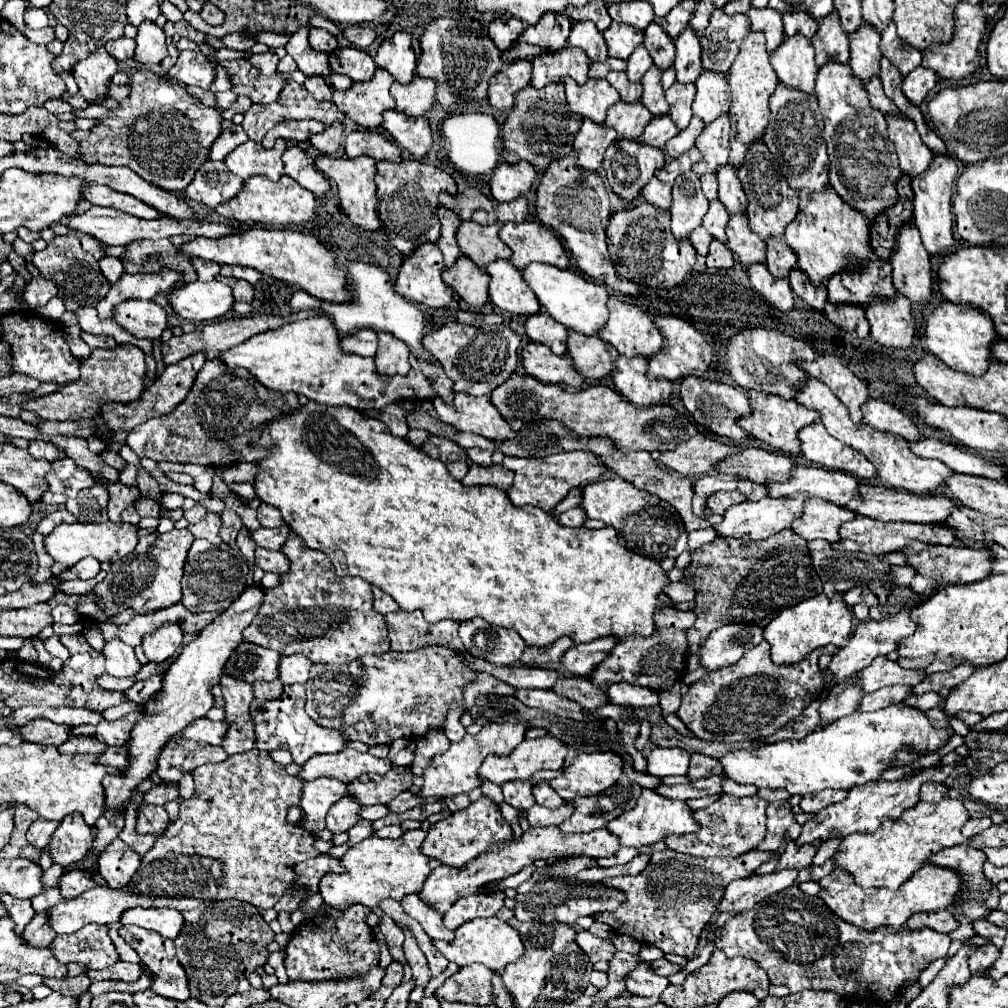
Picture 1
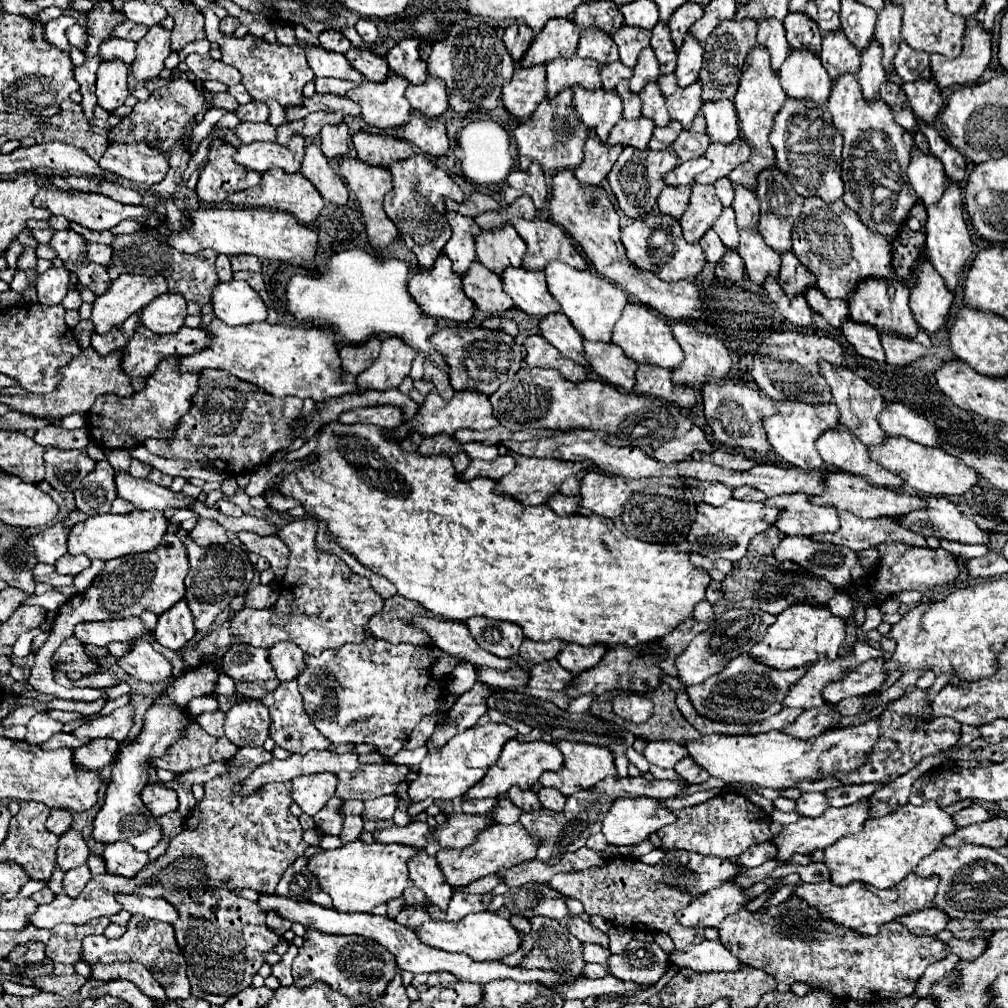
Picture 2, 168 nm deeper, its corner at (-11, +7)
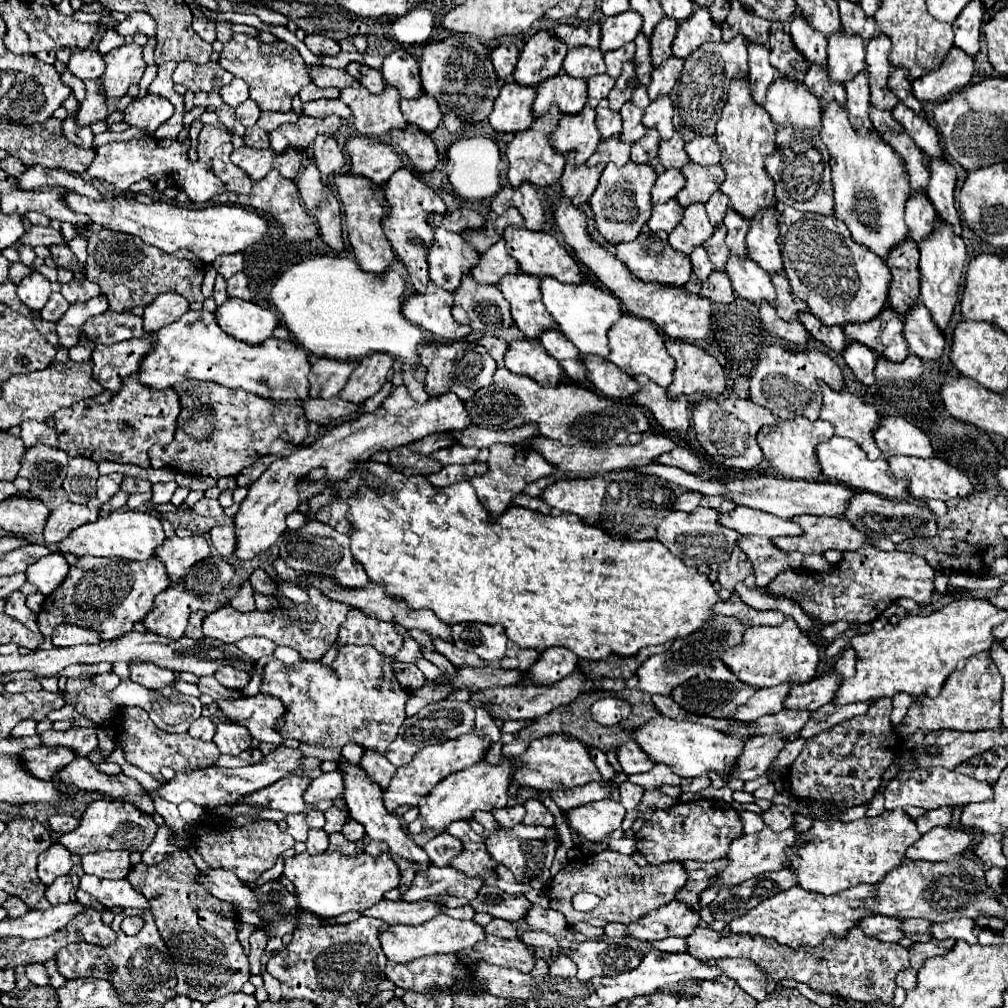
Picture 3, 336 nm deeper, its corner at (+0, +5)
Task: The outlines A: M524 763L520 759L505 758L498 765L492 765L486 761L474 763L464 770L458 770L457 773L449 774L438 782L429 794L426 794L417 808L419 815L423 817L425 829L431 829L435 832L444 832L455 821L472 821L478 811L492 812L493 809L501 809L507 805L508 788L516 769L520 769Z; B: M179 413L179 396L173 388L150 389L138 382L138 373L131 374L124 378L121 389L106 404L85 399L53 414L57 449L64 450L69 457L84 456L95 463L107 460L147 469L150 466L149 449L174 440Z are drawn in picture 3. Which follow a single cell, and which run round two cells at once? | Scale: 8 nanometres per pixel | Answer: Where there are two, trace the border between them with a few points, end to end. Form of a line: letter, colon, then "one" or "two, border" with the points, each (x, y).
A: one
B: one

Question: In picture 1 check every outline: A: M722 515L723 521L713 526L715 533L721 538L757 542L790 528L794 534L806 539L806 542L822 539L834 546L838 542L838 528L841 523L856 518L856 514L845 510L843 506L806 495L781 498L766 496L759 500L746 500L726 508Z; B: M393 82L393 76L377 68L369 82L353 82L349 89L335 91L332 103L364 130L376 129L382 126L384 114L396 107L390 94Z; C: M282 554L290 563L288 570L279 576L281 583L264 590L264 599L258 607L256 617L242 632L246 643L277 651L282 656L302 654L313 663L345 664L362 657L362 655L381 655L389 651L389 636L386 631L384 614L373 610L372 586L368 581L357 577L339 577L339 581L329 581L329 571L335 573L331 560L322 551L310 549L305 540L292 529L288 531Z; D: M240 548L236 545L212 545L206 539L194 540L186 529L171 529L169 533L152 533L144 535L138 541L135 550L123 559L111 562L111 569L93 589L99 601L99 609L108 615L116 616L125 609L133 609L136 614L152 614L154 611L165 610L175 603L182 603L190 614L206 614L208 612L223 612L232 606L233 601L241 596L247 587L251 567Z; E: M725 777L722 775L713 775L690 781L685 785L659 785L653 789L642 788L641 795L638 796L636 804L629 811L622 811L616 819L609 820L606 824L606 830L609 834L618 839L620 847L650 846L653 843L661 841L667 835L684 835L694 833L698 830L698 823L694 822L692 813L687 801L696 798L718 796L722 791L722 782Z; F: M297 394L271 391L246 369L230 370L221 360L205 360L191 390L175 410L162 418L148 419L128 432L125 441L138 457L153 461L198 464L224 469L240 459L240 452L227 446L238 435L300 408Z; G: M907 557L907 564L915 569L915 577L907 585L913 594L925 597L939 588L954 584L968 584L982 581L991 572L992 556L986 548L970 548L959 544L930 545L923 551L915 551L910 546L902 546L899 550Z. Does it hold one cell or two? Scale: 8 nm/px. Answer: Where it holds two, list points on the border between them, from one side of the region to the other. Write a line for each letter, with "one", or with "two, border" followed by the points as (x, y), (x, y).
A: two, border (807, 497), (803, 501), (801, 513), (789, 525), (790, 527)
B: one
C: one
D: two, border (194, 540), (185, 555), (181, 572), (181, 601)
E: two, border (651, 790), (664, 797), (684, 800), (686, 802)
F: one
G: one

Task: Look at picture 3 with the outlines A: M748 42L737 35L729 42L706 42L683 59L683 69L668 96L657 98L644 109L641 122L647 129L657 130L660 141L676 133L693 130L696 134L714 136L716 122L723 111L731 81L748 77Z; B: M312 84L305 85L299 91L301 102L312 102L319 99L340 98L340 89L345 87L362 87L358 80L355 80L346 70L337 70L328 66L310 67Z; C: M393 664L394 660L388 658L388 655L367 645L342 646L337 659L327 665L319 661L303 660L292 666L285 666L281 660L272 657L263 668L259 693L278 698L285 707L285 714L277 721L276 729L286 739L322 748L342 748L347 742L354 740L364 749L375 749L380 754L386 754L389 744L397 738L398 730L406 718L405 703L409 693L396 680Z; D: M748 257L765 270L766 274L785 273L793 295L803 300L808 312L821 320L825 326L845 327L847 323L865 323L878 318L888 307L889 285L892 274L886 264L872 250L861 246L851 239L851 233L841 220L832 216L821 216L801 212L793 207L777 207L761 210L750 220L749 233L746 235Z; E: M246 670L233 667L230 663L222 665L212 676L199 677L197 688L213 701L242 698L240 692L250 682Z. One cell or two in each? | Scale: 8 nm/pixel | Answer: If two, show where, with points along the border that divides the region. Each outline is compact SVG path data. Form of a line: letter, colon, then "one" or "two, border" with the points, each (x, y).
A: two, border (668, 94), (672, 102), (671, 122), (676, 132)
B: two, border (312, 83), (320, 87), (334, 86), (339, 89)
C: one
D: two, border (780, 210), (777, 221), (777, 242), (784, 272)
E: two, border (214, 675), (222, 685), (239, 691)

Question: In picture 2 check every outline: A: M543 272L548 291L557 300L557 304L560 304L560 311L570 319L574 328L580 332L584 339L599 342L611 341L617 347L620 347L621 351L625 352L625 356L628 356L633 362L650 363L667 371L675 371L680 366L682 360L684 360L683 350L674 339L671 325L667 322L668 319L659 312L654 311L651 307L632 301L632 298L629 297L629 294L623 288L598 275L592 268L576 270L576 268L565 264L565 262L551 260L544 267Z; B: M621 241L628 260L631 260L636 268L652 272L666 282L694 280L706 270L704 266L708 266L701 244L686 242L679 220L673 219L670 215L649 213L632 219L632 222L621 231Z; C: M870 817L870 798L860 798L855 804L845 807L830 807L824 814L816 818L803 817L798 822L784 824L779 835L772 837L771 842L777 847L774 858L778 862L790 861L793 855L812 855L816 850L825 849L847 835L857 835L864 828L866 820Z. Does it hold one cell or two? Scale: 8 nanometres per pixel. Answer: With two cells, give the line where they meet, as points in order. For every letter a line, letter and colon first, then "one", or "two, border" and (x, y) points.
A: two, border (631, 301), (622, 309), (621, 316), (611, 329), (611, 340)
B: one
C: one

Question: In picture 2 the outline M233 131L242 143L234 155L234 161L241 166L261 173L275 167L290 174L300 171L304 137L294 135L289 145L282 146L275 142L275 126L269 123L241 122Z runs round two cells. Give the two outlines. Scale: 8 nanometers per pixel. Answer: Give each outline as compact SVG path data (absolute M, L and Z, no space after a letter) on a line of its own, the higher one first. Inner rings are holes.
M241 122L233 131L242 144L276 141L275 126L269 123Z
M292 136L289 145L282 146L269 141L242 144L234 155L234 161L255 172L266 172L269 168L282 168L290 174L300 171L305 151L304 137Z

